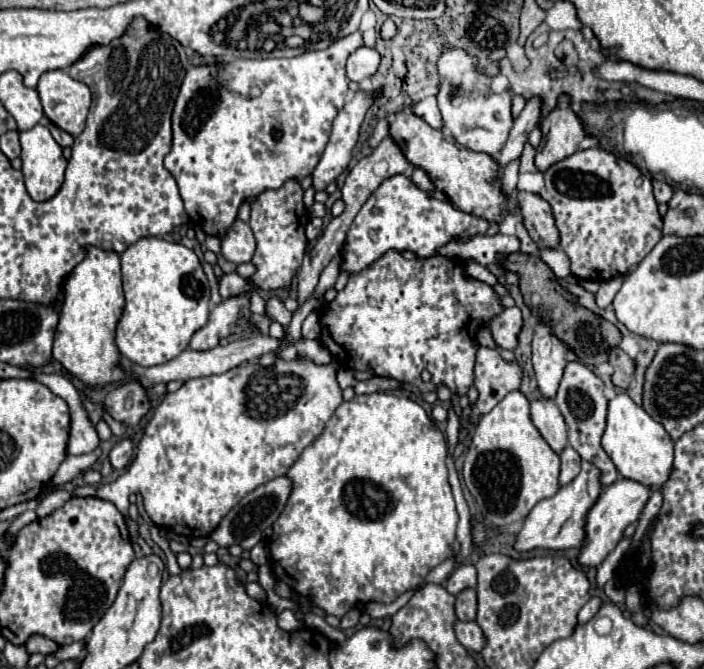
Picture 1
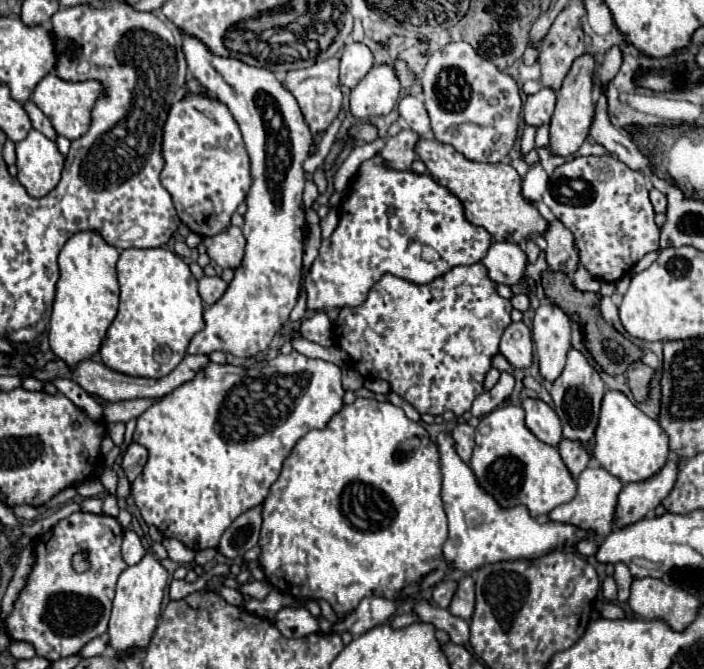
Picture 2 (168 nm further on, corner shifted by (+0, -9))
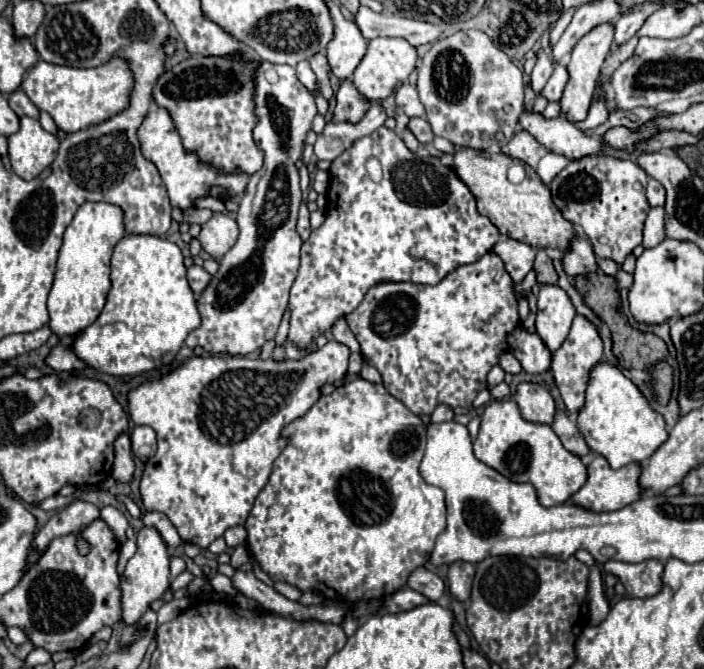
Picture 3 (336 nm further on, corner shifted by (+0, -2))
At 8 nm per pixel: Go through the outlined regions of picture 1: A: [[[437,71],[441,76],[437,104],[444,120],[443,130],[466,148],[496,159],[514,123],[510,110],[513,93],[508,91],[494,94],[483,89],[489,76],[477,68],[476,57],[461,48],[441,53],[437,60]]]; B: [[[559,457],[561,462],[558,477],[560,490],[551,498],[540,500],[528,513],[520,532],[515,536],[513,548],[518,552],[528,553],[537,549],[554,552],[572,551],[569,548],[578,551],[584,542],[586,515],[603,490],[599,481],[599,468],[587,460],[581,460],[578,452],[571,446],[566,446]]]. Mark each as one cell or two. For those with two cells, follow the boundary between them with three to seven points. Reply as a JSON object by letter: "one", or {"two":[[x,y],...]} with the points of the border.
{"A":"one","B":{"two":[[581,460],[577,474],[568,483],[560,487]]}}

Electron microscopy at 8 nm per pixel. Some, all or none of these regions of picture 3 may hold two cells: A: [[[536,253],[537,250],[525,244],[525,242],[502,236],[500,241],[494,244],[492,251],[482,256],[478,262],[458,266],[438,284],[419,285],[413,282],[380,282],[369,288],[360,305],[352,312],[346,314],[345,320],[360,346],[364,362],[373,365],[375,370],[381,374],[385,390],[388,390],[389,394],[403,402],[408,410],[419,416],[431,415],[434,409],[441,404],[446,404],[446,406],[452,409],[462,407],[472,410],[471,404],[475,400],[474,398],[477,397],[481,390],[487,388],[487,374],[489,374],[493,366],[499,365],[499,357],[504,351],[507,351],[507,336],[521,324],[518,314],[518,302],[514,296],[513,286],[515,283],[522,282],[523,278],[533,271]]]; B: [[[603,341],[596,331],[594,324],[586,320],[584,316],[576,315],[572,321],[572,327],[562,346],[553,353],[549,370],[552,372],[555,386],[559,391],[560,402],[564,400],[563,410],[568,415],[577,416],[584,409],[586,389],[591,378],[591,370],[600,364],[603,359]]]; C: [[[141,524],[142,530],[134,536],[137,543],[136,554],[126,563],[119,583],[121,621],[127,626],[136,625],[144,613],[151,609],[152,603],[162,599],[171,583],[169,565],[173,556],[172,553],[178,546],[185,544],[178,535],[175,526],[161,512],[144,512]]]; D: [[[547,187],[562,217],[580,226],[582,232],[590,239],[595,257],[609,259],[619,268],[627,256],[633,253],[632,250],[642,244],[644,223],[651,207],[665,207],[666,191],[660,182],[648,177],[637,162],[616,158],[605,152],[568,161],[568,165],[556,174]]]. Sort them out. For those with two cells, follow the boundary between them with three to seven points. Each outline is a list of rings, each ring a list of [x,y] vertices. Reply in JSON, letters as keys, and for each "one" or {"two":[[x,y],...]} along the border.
{"A":{"two":[[492,250],[503,263],[505,271],[514,283]]},"B":"one","C":{"two":[[142,526],[153,527],[167,548],[172,552]]},"D":{"two":[[649,177],[645,185],[645,195],[651,206]]}}

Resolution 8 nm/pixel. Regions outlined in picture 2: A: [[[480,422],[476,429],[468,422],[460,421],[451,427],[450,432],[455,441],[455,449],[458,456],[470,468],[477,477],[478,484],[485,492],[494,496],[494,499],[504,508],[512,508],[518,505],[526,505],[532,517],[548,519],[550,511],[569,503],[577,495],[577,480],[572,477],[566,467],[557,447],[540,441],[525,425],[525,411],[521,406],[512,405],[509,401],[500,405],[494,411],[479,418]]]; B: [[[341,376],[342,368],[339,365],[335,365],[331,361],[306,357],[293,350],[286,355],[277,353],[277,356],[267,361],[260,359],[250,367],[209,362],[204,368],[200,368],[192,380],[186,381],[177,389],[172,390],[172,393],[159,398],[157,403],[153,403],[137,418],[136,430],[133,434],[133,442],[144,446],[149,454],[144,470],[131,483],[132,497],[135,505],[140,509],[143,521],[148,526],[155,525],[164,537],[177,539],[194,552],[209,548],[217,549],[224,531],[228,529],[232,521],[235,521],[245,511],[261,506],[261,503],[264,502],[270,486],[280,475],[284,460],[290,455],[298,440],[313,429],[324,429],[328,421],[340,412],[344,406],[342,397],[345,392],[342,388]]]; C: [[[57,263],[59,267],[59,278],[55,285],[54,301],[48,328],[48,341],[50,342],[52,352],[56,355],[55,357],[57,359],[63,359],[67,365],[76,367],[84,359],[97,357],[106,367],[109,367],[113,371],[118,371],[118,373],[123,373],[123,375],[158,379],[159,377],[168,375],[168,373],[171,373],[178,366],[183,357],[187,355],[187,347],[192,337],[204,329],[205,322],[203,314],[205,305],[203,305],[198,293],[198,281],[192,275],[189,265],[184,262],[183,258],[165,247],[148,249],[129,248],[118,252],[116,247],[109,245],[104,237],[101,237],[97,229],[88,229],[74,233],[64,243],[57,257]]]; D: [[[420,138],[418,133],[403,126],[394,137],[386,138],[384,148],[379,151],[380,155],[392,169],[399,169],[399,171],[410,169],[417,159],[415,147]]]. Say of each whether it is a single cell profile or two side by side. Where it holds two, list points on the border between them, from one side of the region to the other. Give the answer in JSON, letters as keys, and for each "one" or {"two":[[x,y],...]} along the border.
{"A":{"two":[[475,429],[474,446],[469,463]]},"B":"one","C":{"two":[[119,252],[115,265],[118,283],[118,308],[105,331],[95,354],[96,356]]},"D":"one"}

